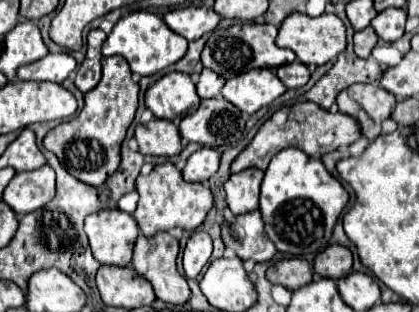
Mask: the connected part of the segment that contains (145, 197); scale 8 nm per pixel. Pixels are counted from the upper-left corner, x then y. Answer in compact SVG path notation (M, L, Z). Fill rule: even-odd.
M159 164L153 168L151 174L137 178L137 192L139 192L139 204L133 212L139 228L143 234L151 236L159 230L197 230L197 226L203 224L207 212L213 208L213 194L207 184L201 182L185 182L183 174L171 164Z

